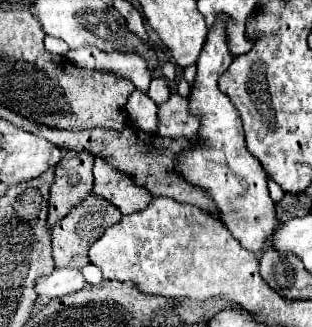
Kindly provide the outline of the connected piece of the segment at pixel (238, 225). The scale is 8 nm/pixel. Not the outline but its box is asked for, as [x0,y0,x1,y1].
[173,22,277,254]

